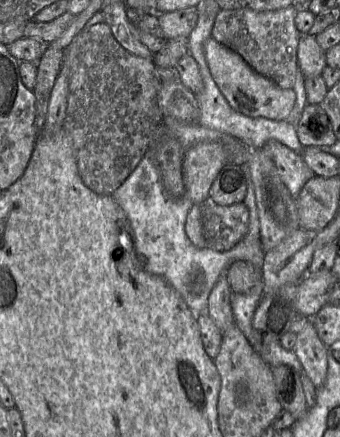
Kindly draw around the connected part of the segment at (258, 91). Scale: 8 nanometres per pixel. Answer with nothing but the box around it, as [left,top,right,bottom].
[204,37,296,121]

